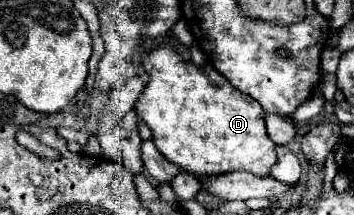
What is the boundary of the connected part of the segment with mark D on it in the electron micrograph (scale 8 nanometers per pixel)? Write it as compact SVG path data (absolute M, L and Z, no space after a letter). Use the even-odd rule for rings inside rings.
M165 44L157 46L151 54L143 58L143 68L149 74L149 82L135 102L135 112L151 128L151 140L167 162L175 164L187 174L193 174L195 178L211 178L235 170L247 170L261 178L269 174L271 166L275 166L277 162L277 144L265 132L265 112L257 100L243 92L237 92L227 82L227 78L223 78L211 64L203 68L183 64L179 54L175 54L171 46Z

